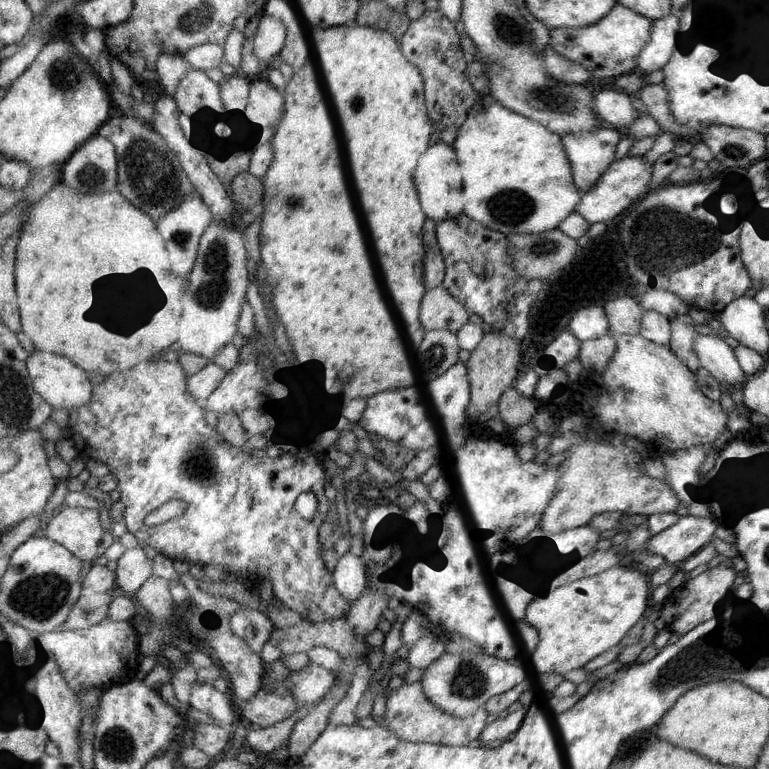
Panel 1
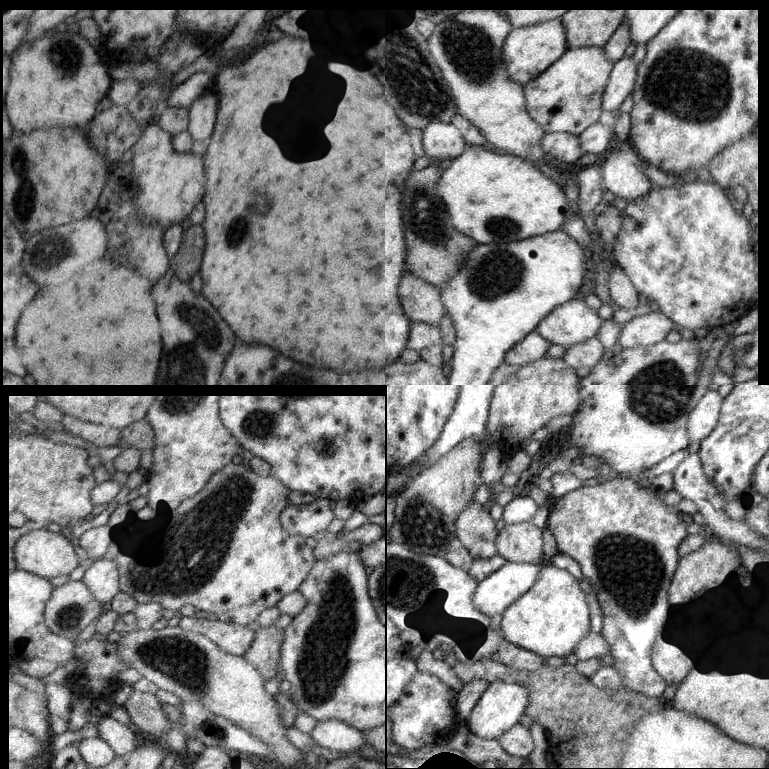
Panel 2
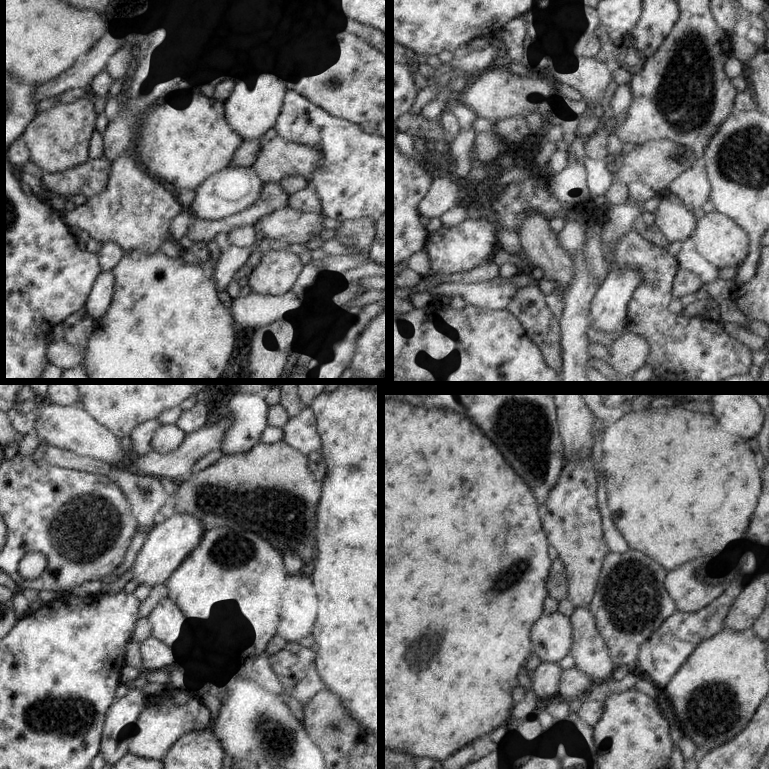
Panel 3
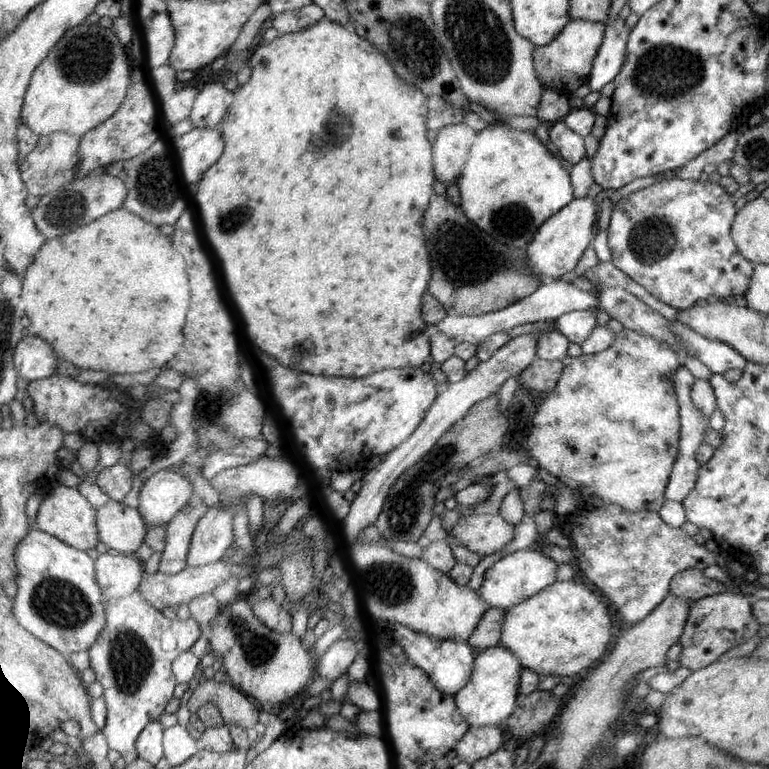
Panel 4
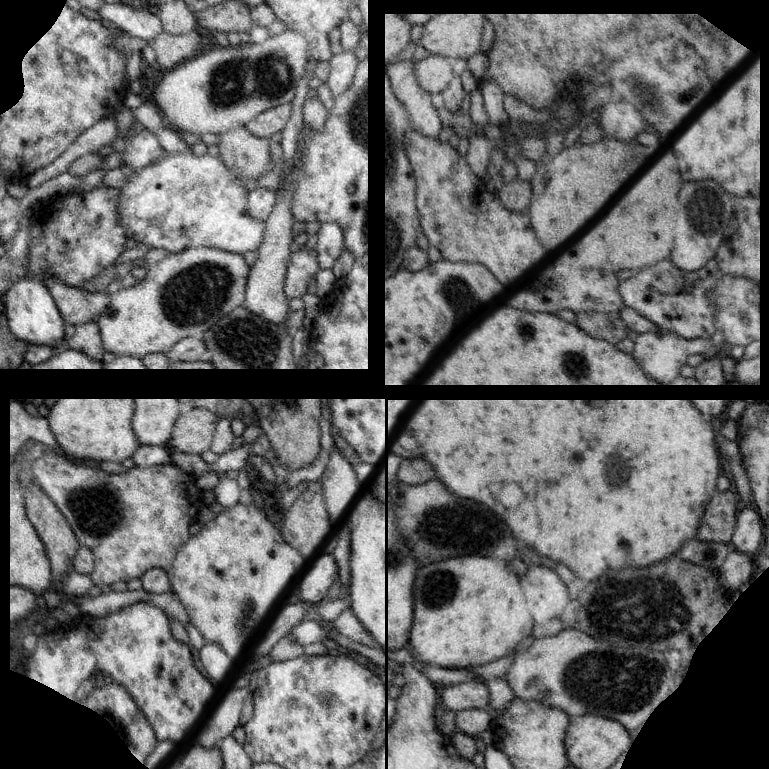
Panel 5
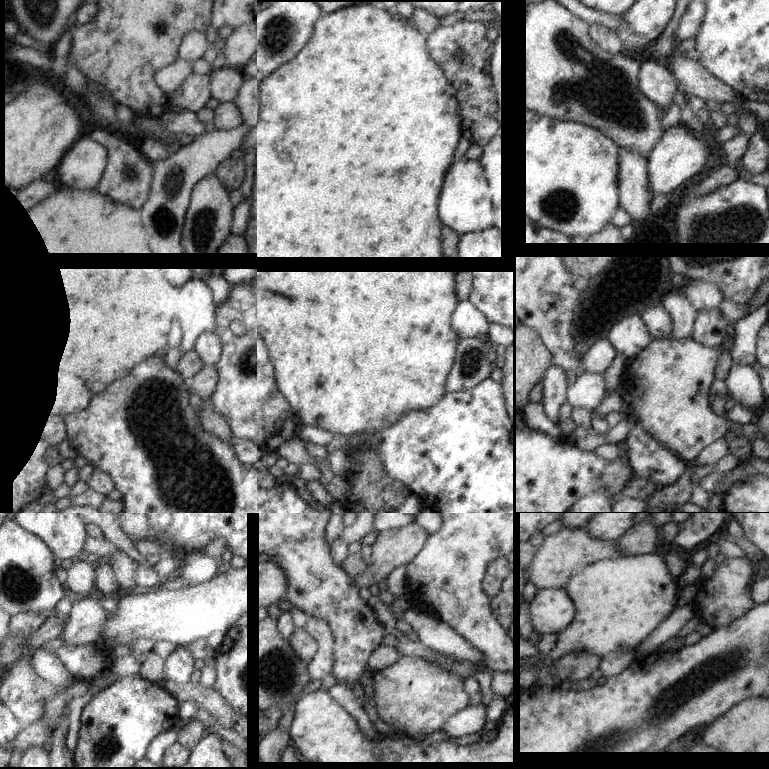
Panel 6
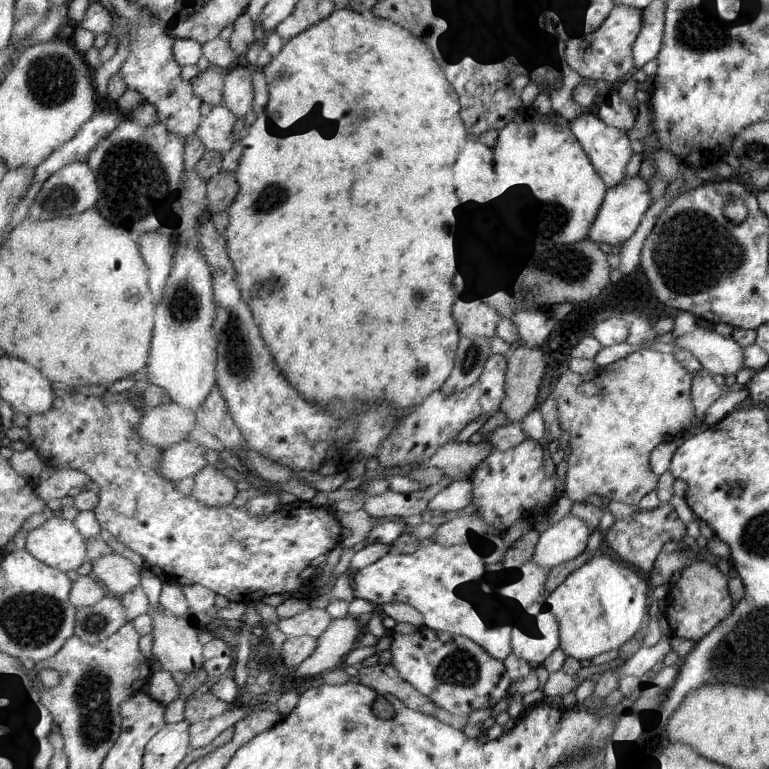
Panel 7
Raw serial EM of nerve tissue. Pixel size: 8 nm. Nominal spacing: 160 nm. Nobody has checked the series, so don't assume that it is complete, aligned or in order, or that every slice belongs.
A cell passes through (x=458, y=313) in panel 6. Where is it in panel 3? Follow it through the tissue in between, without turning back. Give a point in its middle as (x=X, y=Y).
(x=299, y=432)

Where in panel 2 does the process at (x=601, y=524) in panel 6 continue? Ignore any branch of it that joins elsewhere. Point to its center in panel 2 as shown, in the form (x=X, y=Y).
(x=497, y=593)

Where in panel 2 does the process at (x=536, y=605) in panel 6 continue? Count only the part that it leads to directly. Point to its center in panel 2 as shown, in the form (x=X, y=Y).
(x=502, y=708)

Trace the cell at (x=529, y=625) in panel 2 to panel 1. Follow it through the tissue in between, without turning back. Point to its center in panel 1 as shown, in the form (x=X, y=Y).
(x=586, y=619)

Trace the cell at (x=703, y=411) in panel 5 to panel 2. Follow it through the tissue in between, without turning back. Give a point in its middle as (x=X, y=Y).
(x=204, y=112)

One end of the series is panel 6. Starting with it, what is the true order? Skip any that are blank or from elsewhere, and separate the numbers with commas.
6, 1, 7, 3, 4, 5, 2

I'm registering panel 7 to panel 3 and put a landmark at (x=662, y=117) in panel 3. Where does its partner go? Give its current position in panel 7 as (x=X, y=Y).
(x=119, y=655)

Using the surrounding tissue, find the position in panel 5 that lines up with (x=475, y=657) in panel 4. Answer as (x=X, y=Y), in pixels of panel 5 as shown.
(x=77, y=334)

